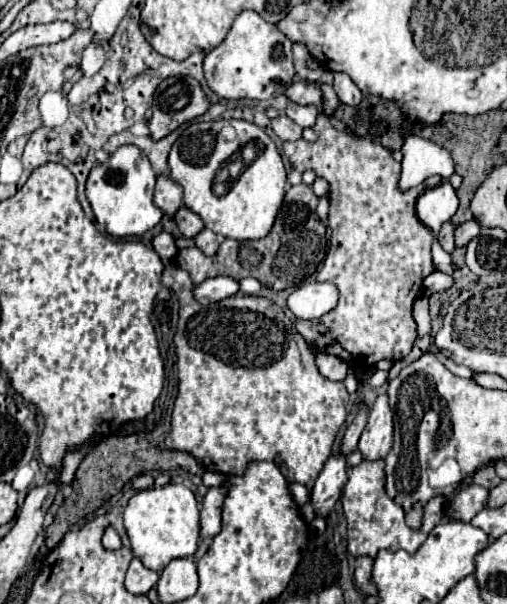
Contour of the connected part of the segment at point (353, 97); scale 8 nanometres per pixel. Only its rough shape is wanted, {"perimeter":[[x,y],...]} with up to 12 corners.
{"perimeter":[[335,73],[333,89],[341,103],[359,105],[361,91],[345,73]]}

